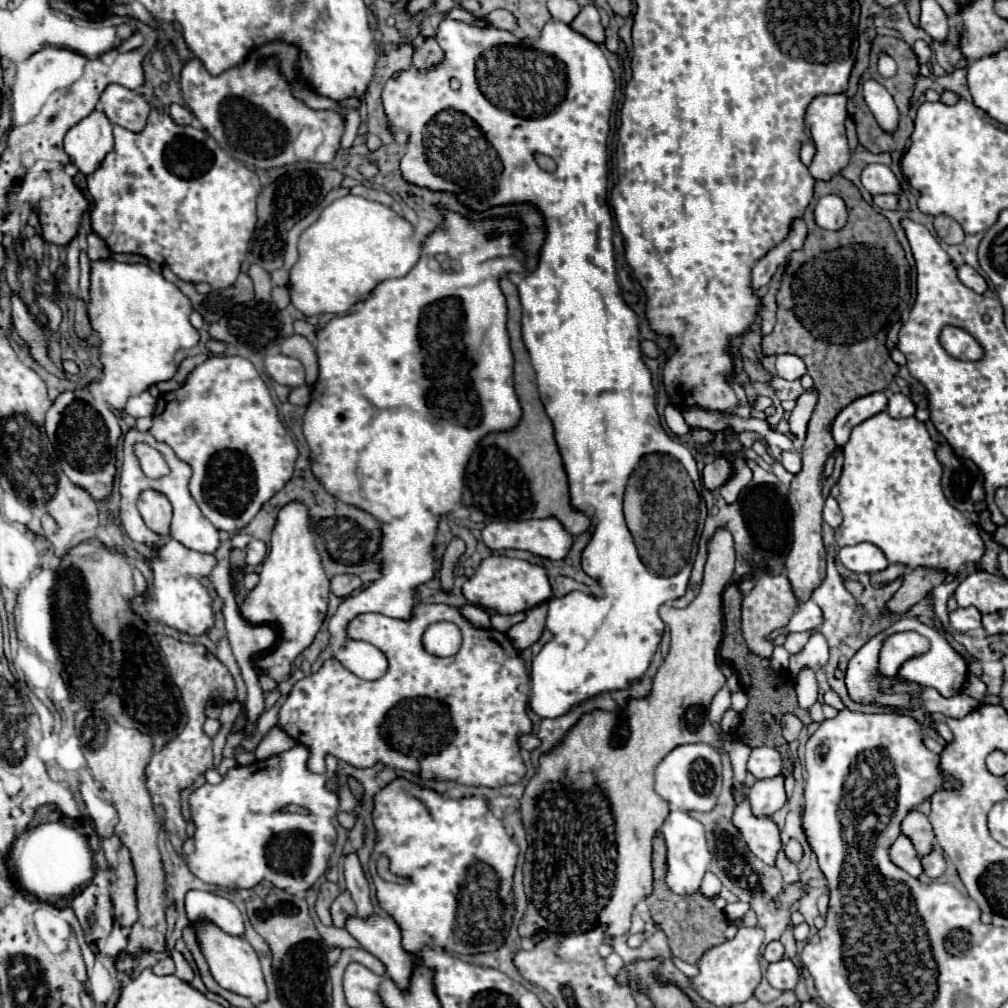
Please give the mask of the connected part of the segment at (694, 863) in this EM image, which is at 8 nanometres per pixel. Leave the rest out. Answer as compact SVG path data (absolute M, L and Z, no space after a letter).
M675 810L665 818L665 822L661 826L661 832L663 832L665 842L667 842L667 864L669 864L667 886L675 894L693 894L693 892L697 892L699 886L701 886L703 874L709 868L709 858L711 858L703 824L695 818L691 818L687 812Z

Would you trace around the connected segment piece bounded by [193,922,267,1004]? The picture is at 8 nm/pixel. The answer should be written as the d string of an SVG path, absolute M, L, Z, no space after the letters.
M197 922L197 924L193 924L193 928L197 932L201 950L207 958L207 964L209 964L211 974L217 980L217 984L221 984L221 988L231 990L239 996L251 998L253 1004L263 1004L267 1000L267 986L265 986L265 980L263 980L259 956L253 950L253 946L247 944L247 940L243 940L243 938L235 938L235 936L225 934L221 928L217 928L211 922L207 922L207 924Z

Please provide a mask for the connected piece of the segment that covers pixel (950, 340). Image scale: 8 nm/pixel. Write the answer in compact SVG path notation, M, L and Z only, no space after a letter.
M947 326L943 332L941 332L941 344L943 348L959 358L959 360L979 360L983 356L983 350L981 346L975 342L973 336L969 336L965 330L961 328L953 328L953 326Z

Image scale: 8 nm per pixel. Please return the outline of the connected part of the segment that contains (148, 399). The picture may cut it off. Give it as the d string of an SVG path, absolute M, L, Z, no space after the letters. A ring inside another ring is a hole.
M141 392L137 396L131 396L127 400L127 406L125 406L125 412L133 418L141 418L141 416L151 416L153 410L155 410L155 402L157 398L153 398L149 392Z

